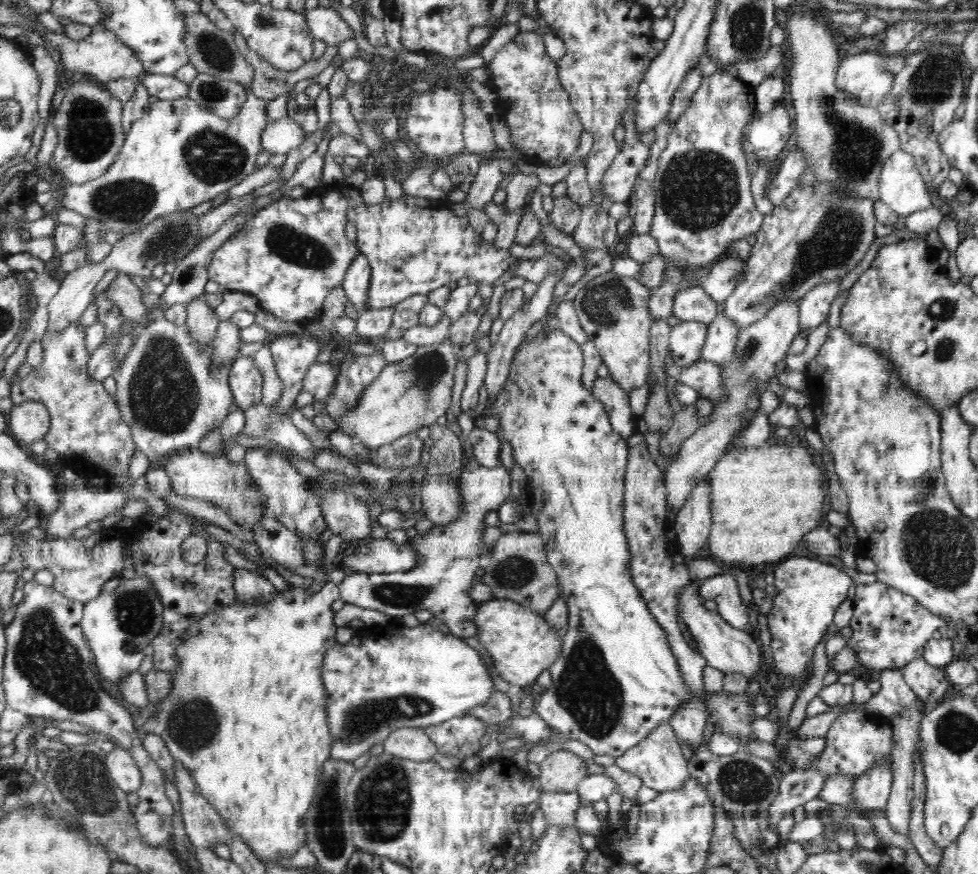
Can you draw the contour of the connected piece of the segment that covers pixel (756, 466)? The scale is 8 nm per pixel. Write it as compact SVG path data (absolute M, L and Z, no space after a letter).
M779 440L760 448L730 448L707 474L707 480L712 521L707 540L710 554L724 566L740 565L746 569L790 556L805 534L820 527L820 520L826 514L822 509L828 505L830 496L821 458L814 461L808 446L785 445Z

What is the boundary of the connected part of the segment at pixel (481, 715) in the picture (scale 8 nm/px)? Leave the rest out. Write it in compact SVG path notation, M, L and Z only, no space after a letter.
M494 691L485 703L475 706L466 713L490 725L486 733L490 733L513 716L510 709L510 697L501 691Z

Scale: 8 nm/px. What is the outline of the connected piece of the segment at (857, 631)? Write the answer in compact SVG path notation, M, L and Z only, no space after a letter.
M876 581L870 584L855 584L854 589L851 593L851 599L853 602L853 606L855 607L853 610L853 617L850 621L850 628L852 628L852 637L847 639L847 646L849 646L856 655L857 664L860 666L860 674L863 674L867 670L884 670L884 668L900 668L906 666L908 662L912 662L912 660L916 658L921 658L923 656L924 645L927 640L930 639L948 639L948 625L946 625L946 621L942 620L939 616L934 616L928 609L924 608L924 606L920 605L916 599L910 597L908 594L903 594L901 590L892 588L883 582Z

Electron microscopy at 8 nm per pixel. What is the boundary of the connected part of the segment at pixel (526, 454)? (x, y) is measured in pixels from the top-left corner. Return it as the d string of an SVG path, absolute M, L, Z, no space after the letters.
M559 329L551 331L546 335L538 334L532 341L522 342L520 351L516 352L510 374L505 388L500 392L496 401L488 402L492 407L492 416L500 416L500 424L496 430L496 434L501 441L509 442L513 448L513 456L516 461L524 469L524 473L528 478L528 488L533 494L531 515L535 517L539 526L539 533L545 540L545 549L547 550L547 559L550 566L557 574L558 584L560 588L559 596L564 599L566 607L568 607L569 617L567 618L567 626L565 635L561 638L561 647L558 653L558 658L549 666L549 671L552 679L552 687L545 693L541 694L540 702L537 704L537 715L550 727L561 735L561 738L570 740L579 740L587 744L592 752L600 754L608 754L618 758L622 756L626 750L634 748L638 742L642 742L646 736L650 736L660 724L670 722L670 718L678 712L680 706L684 706L686 702L692 700L694 693L686 687L678 661L670 649L666 631L660 627L660 624L654 620L654 616L648 610L646 602L642 599L638 587L634 585L632 573L628 569L630 562L630 547L626 541L626 533L624 533L624 496L625 496L625 472L628 462L628 452L630 447L626 444L627 438L622 438L617 432L613 431L610 424L607 412L604 408L604 403L600 403L594 399L592 392L583 388L582 385L582 370L583 370L583 351L580 346L568 335L562 333Z

